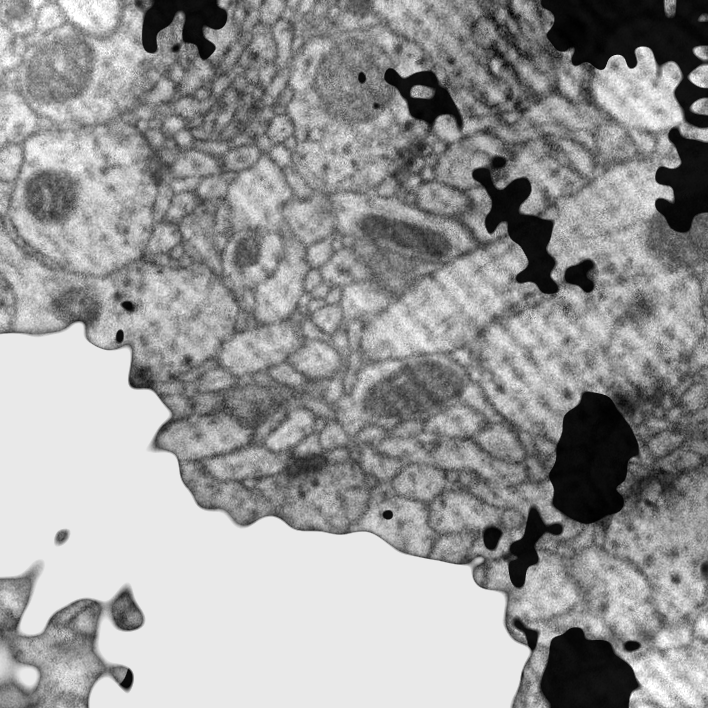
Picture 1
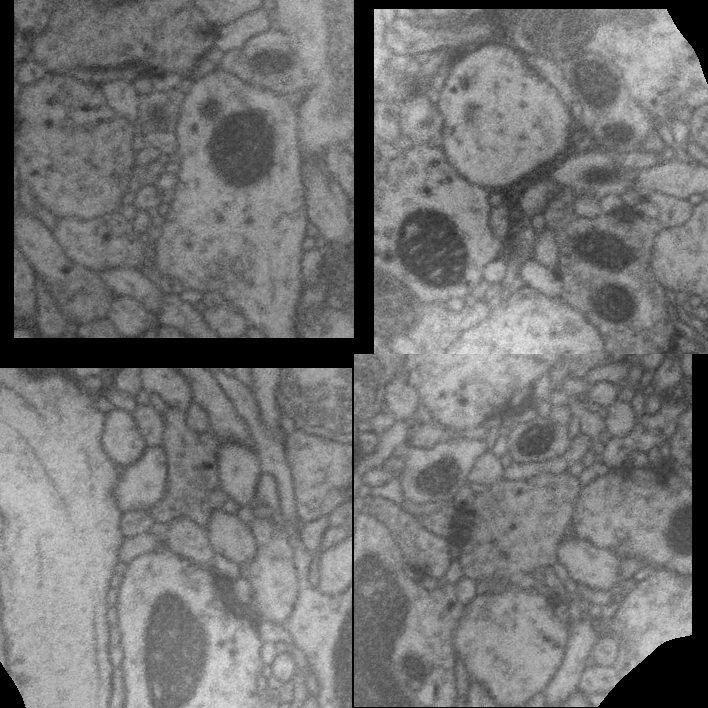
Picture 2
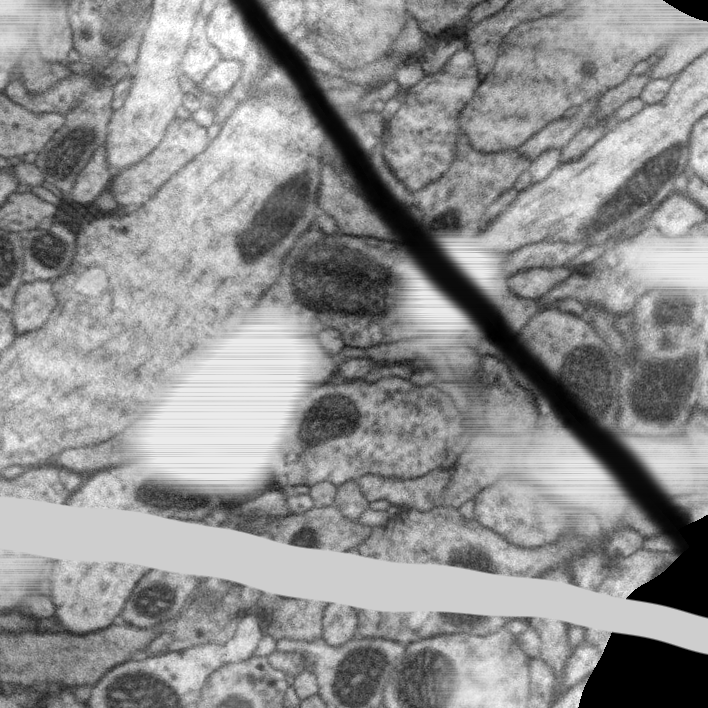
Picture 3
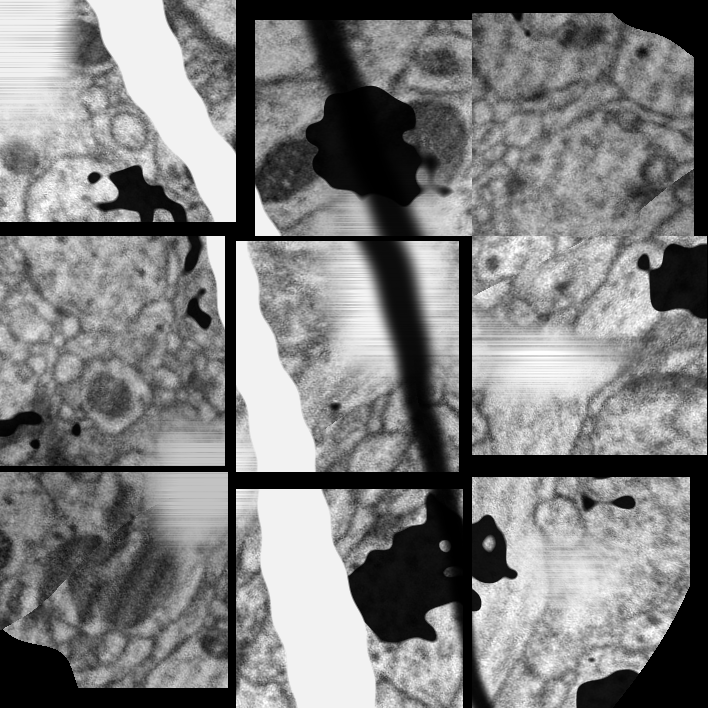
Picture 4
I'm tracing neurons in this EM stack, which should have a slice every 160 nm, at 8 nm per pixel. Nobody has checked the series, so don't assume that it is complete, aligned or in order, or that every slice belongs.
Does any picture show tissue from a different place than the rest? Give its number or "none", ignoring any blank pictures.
3

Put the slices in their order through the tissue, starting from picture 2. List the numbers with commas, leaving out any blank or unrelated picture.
2, 4, 1

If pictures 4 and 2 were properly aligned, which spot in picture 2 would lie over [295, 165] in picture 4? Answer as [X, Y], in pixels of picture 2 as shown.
[432, 256]

